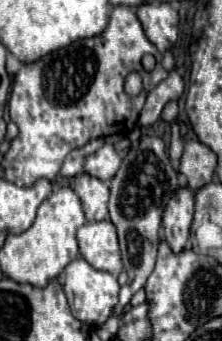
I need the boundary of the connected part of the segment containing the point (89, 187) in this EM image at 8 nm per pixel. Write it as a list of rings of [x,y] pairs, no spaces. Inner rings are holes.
[[[83,173],[79,177],[79,183],[75,185],[75,193],[79,195],[79,199],[83,203],[87,221],[101,221],[109,215],[109,209],[107,209],[109,185],[105,181]]]

